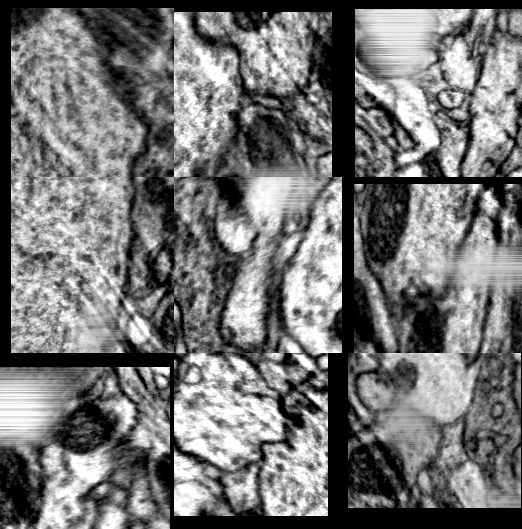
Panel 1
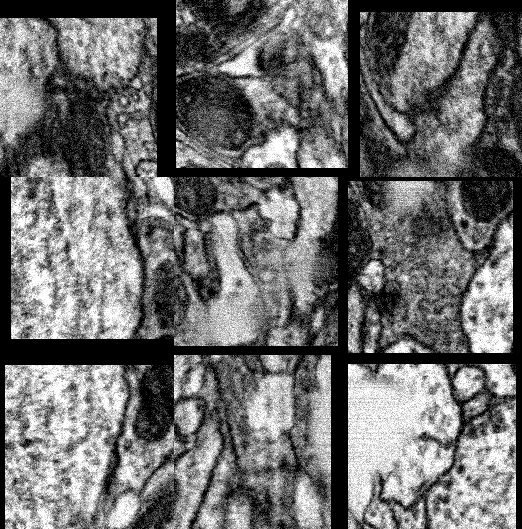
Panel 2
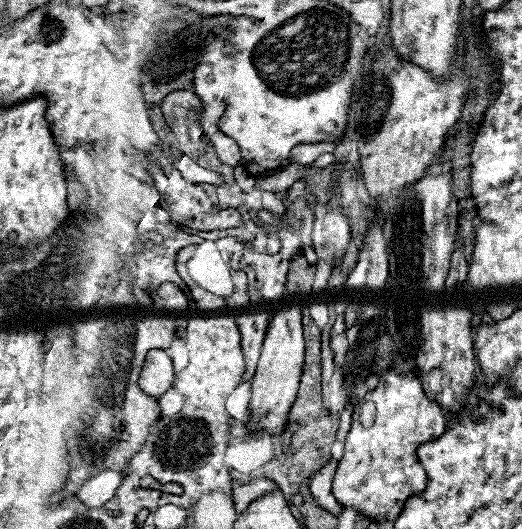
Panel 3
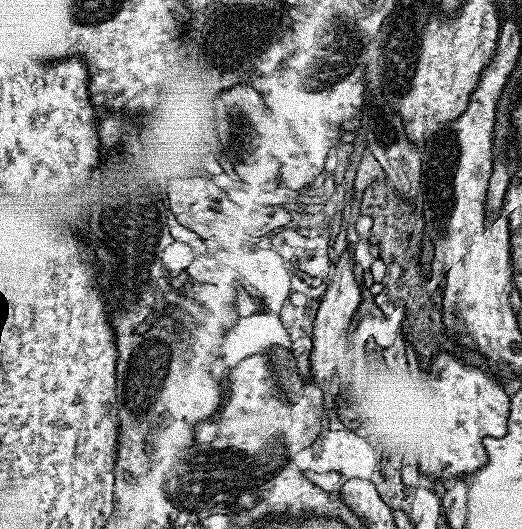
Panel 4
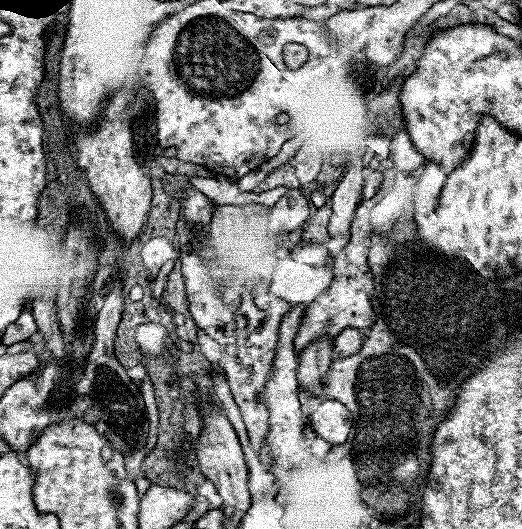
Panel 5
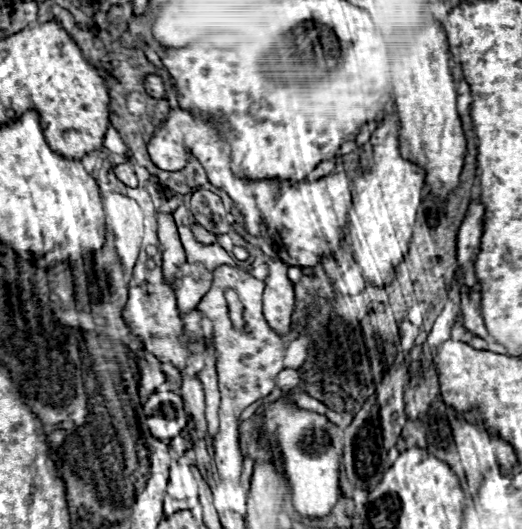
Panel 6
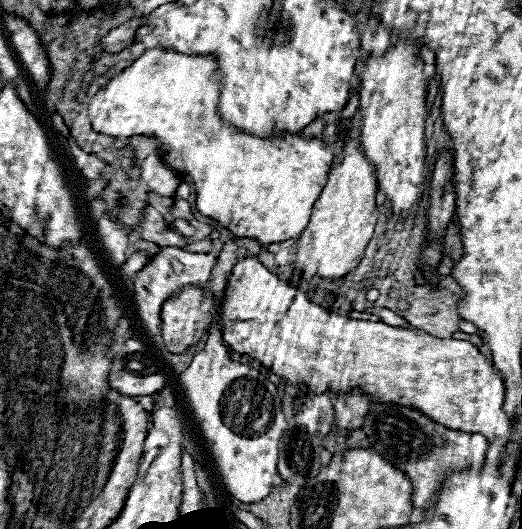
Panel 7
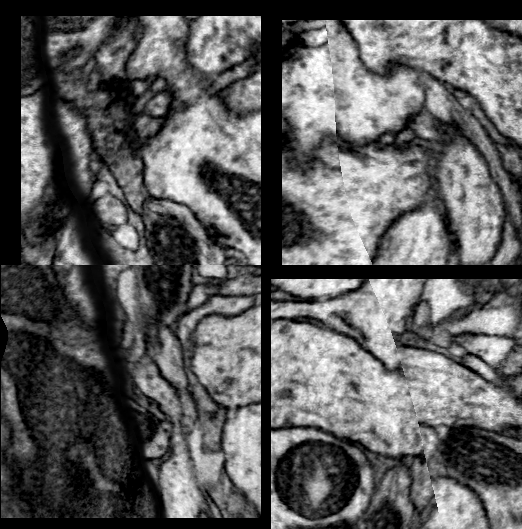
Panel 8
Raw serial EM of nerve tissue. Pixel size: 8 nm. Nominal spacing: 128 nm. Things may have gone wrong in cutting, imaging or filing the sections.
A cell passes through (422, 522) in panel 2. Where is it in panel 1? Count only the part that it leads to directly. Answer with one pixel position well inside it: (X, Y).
(242, 487)

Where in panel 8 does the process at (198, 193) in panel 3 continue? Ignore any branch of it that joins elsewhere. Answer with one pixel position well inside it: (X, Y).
(110, 211)

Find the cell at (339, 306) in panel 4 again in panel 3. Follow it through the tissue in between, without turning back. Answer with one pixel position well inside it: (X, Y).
(279, 373)

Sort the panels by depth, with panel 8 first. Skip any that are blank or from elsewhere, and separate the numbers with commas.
8, 7, 6, 5, 3, 4, 1, 2

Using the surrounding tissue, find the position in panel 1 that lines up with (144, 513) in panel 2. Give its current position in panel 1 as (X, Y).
(155, 324)

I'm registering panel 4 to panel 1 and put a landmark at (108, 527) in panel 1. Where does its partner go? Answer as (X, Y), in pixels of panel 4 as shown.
(341, 160)

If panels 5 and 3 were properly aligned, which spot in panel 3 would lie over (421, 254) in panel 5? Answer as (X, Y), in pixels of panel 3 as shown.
(61, 268)

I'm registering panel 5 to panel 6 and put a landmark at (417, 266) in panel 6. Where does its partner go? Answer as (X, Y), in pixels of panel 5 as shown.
(85, 268)

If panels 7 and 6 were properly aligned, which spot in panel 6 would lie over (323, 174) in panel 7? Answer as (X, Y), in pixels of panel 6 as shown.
(354, 198)

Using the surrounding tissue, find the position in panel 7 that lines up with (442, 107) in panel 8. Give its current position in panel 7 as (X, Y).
(391, 78)

